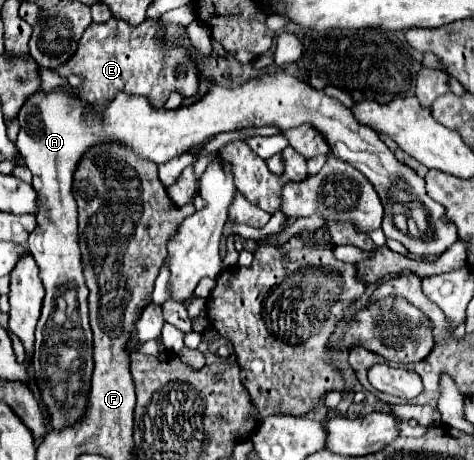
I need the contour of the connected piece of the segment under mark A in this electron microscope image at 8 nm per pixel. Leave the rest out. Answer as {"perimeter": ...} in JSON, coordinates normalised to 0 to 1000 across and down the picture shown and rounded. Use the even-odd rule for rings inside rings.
{"perimeter":[[[578,157],[578,161],[557,161],[557,165],[540,165],[532,174],[523,174],[511,191],[485,196],[485,191],[464,191],[464,187],[443,187],[439,204],[401,226],[401,230],[384,230],[371,239],[350,239],[350,235],[321,235],[321,226],[295,209],[266,209],[266,204],[249,204],[219,239],[215,248],[194,248],[190,235],[177,235],[169,213],[148,213],[143,204],[135,204],[131,196],[105,200],[105,204],[89,204],[76,200],[68,204],[51,235],[38,248],[38,265],[42,265],[42,291],[34,304],[34,322],[42,322],[42,339],[51,343],[55,365],[68,374],[68,404],[76,404],[84,435],[89,435],[89,461],[76,465],[80,478],[80,496],[76,504],[68,504],[63,513],[63,548],[84,583],[84,604],[93,613],[97,626],[97,648],[89,661],[89,687],[76,704],[76,748],[72,748],[72,774],[68,774],[68,800],[72,800],[72,826],[80,835],[84,861],[101,887],[101,904],[105,904],[105,922],[110,930],[127,935],[135,926],[148,926],[156,917],[165,917],[181,891],[186,878],[186,852],[190,852],[190,822],[194,822],[194,717],[190,717],[190,696],[186,696],[186,626],[177,617],[177,596],[173,596],[173,570],[169,570],[169,539],[165,539],[165,461],[160,461],[160,439],[152,430],[152,383],[160,370],[165,348],[173,343],[173,335],[211,313],[211,309],[253,309],[266,322],[274,322],[278,330],[329,352],[329,357],[346,357],[367,339],[380,339],[384,330],[397,326],[414,326],[414,317],[422,317],[435,300],[443,304],[447,296],[464,291],[464,287],[489,287],[489,283],[511,283],[511,278],[532,278],[532,274],[586,274],[591,283],[608,283],[608,278],[624,278],[633,270],[658,270],[671,287],[684,291],[684,300],[692,304],[700,335],[722,343],[726,352],[738,352],[751,370],[759,370],[793,409],[806,443],[810,443],[810,478],[806,478],[806,504],[819,517],[831,517],[840,526],[848,526],[857,535],[861,548],[886,557],[886,561],[916,561],[928,557],[932,548],[941,548],[962,522],[966,522],[966,500],[958,487],[941,483],[941,461],[937,448],[916,439],[895,409],[895,387],[882,383],[869,365],[861,365],[857,357],[840,352],[835,339],[823,330],[823,322],[802,304],[802,296],[793,291],[793,283],[759,270],[743,243],[717,226],[709,213],[688,209],[679,196],[662,196],[650,178],[637,178],[603,157]],[[840,387],[861,404],[861,417],[869,422],[873,435],[882,435],[899,465],[903,465],[903,487],[907,500],[916,500],[916,513],[907,509],[903,522],[886,522],[886,517],[869,517],[861,509],[848,509],[831,483],[827,483],[827,439],[823,439],[823,409],[840,396]],[[156,652],[156,665],[143,670],[143,657]]]}

